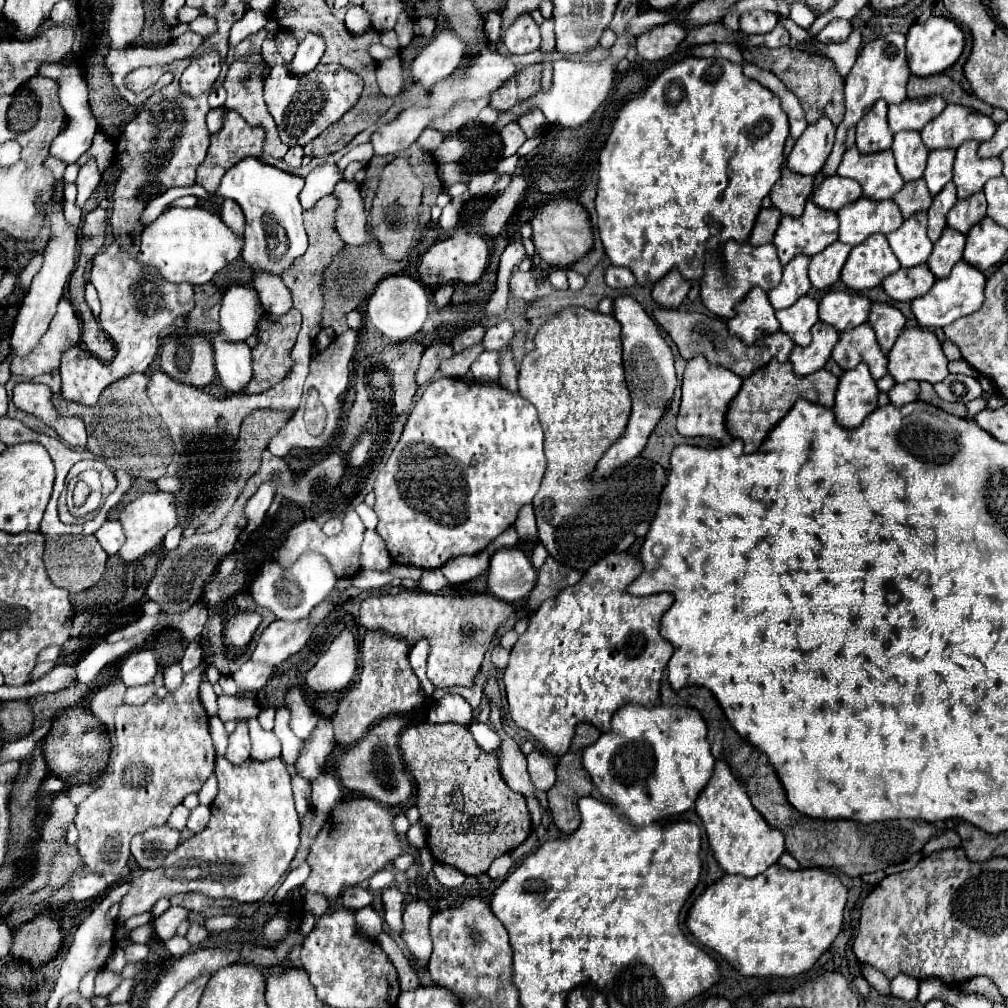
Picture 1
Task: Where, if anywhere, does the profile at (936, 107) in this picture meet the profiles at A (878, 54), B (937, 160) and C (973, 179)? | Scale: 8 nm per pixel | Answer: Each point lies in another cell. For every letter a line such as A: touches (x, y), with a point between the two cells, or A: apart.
A: touches (899, 102)
B: apart
C: apart

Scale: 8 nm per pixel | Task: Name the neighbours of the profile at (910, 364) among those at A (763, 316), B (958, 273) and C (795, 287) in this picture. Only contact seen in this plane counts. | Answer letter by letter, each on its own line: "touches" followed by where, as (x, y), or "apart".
A: apart
B: touches (924, 328)
C: apart

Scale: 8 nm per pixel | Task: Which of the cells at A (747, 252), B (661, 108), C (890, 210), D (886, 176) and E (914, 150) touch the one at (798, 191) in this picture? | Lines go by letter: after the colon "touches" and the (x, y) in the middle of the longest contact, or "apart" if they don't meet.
A: apart
B: touches (778, 179)
C: apart
D: apart
E: apart

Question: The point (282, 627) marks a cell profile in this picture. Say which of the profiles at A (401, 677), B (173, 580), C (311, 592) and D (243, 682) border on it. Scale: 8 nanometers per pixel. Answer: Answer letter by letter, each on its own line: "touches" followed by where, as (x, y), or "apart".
A: apart
B: apart
C: touches (290, 620)
D: touches (262, 663)

